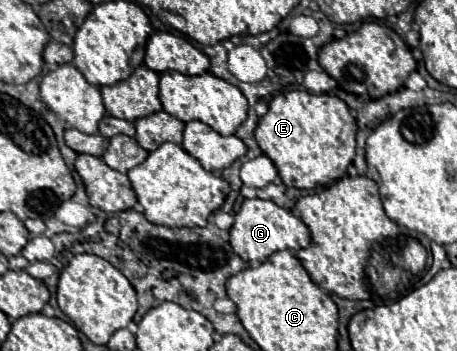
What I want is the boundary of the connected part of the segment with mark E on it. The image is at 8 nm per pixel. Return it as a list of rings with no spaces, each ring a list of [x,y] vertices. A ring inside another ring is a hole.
[[[294,90],[278,94],[260,118],[254,138],[264,156],[272,160],[282,182],[294,188],[316,188],[332,184],[346,174],[356,148],[356,120],[346,102],[330,94]]]

